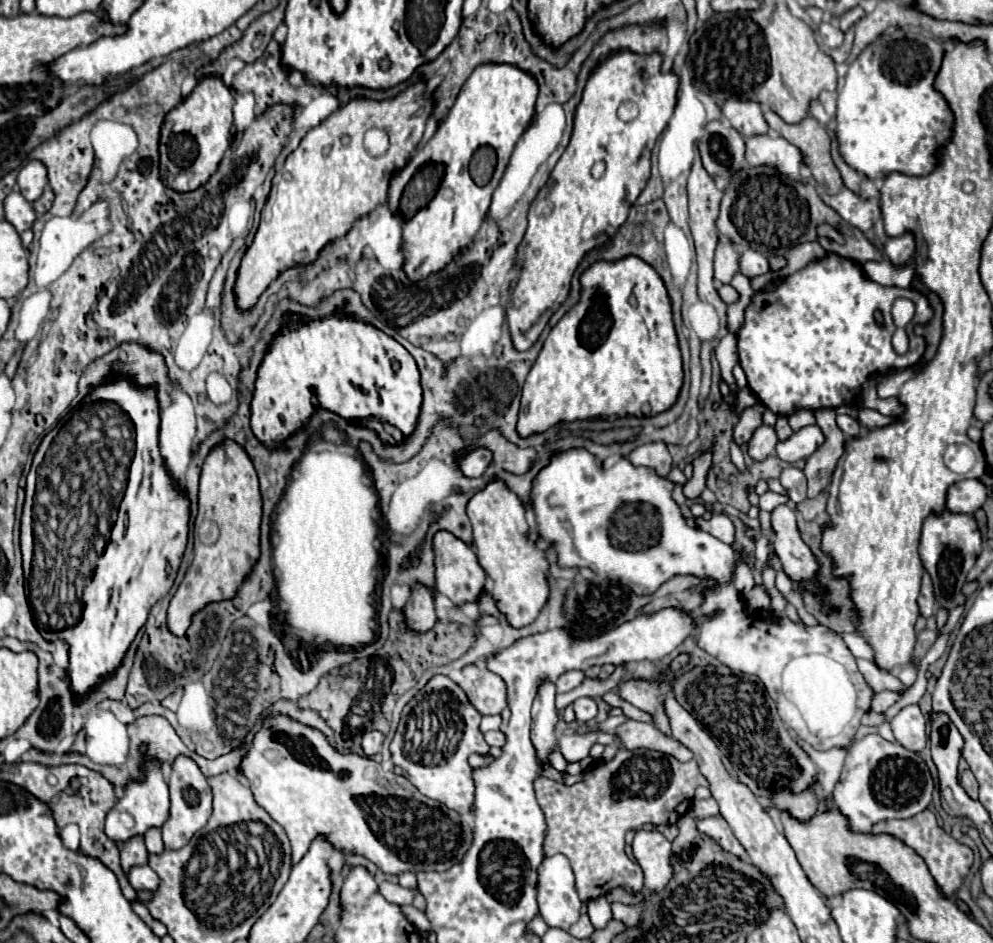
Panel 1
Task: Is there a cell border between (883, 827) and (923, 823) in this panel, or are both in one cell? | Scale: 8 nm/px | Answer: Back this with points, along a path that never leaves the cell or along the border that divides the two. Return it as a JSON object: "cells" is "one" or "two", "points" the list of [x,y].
{"cells":"one","points":[[903,823]]}

